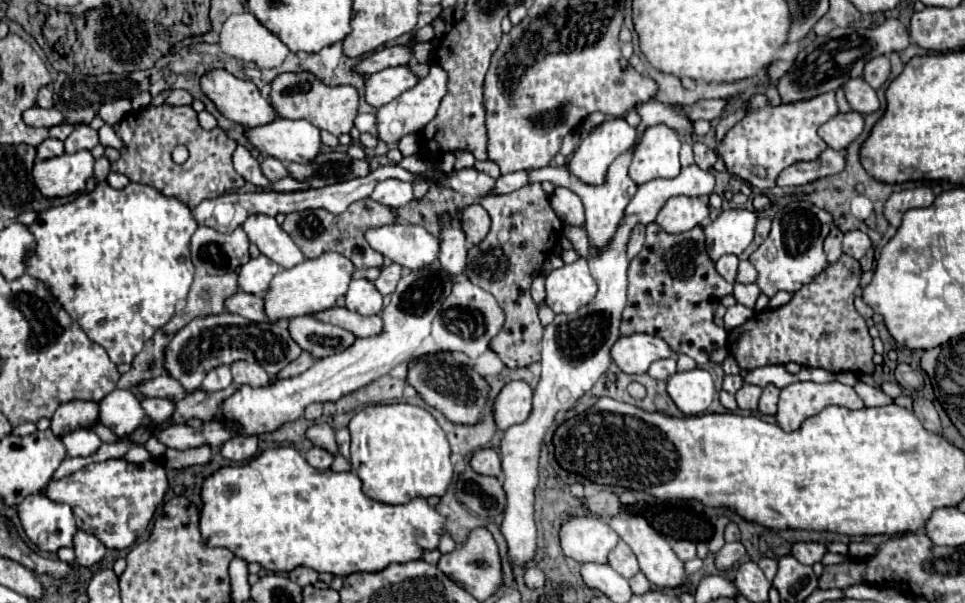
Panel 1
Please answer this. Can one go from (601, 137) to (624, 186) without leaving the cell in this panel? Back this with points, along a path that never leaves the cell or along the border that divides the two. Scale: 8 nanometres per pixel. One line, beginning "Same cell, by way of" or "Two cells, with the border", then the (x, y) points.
Two cells, with the border (566, 165), (568, 171), (582, 181), (582, 183), (601, 185), (606, 182), (608, 169), (614, 162), (614, 159), (633, 150)

